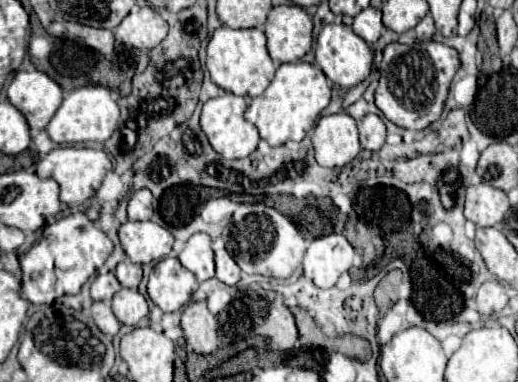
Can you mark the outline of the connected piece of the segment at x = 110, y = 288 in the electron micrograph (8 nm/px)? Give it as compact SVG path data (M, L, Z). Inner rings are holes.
M100 273L94 281L92 281L92 287L90 287L90 293L92 293L92 299L94 301L110 301L114 297L116 291L120 291L122 285L118 283L116 275L114 273Z

